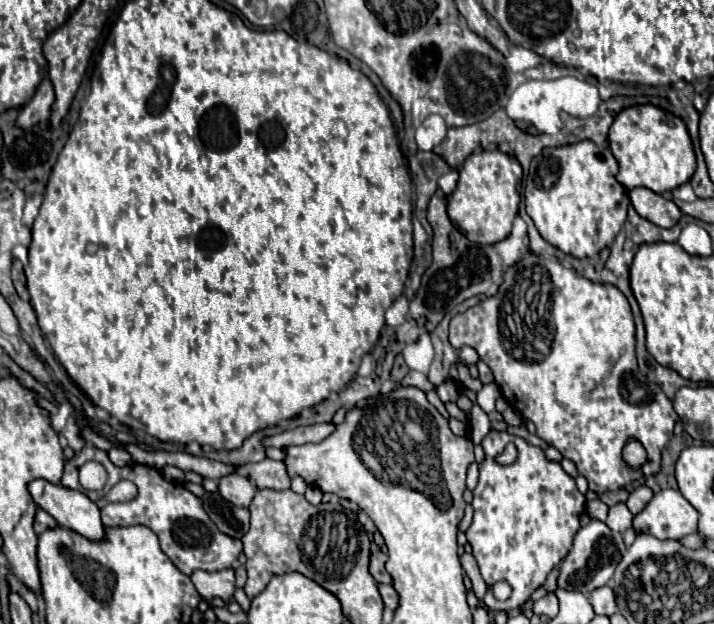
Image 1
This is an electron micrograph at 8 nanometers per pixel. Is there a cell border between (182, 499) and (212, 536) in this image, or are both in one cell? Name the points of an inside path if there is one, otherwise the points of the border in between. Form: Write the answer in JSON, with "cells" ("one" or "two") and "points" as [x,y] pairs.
{"cells":"one","points":[[180,502],[200,516]]}

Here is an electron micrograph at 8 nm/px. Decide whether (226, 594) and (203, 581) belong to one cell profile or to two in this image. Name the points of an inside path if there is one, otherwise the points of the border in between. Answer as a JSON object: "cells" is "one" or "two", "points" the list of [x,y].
{"cells":"one","points":[[214,585]]}

